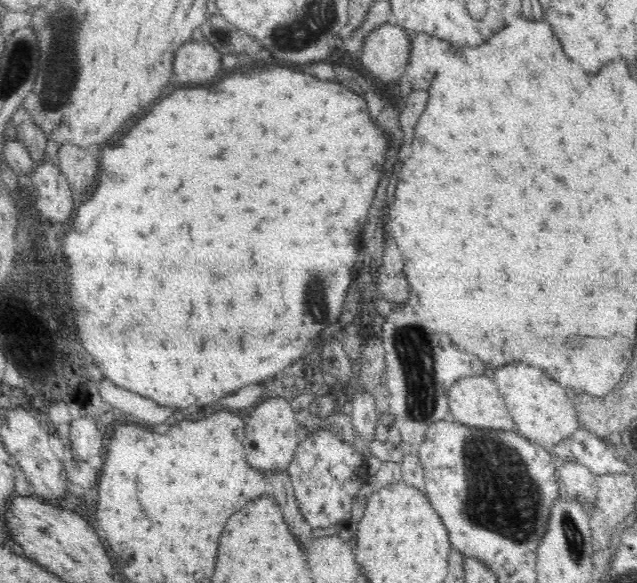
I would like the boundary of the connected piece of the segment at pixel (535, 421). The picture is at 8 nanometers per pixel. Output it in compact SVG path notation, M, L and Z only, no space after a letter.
M511 363L495 371L495 381L511 411L517 432L525 439L543 447L547 445L547 449L552 450L579 428L578 415L569 397L565 395L563 387L545 375L545 371L537 371L525 363Z

